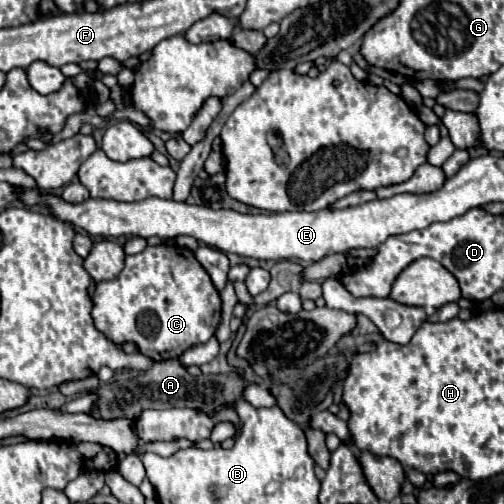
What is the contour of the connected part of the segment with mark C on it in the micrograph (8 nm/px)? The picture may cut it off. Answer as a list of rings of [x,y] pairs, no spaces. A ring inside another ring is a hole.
[[[177,244],[147,246],[135,256],[125,256],[125,268],[121,274],[115,280],[97,282],[91,302],[91,316],[99,332],[103,332],[111,342],[113,338],[121,338],[119,344],[133,342],[141,354],[155,362],[179,358],[187,348],[207,342],[215,334],[221,320],[221,298],[209,274],[189,248],[181,248]]]

